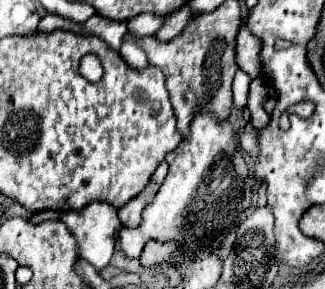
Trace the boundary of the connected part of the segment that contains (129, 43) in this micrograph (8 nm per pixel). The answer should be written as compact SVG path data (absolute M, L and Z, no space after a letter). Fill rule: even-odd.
M127 39L120 47L120 55L126 63L134 63L134 67L148 67L148 57L135 40Z

